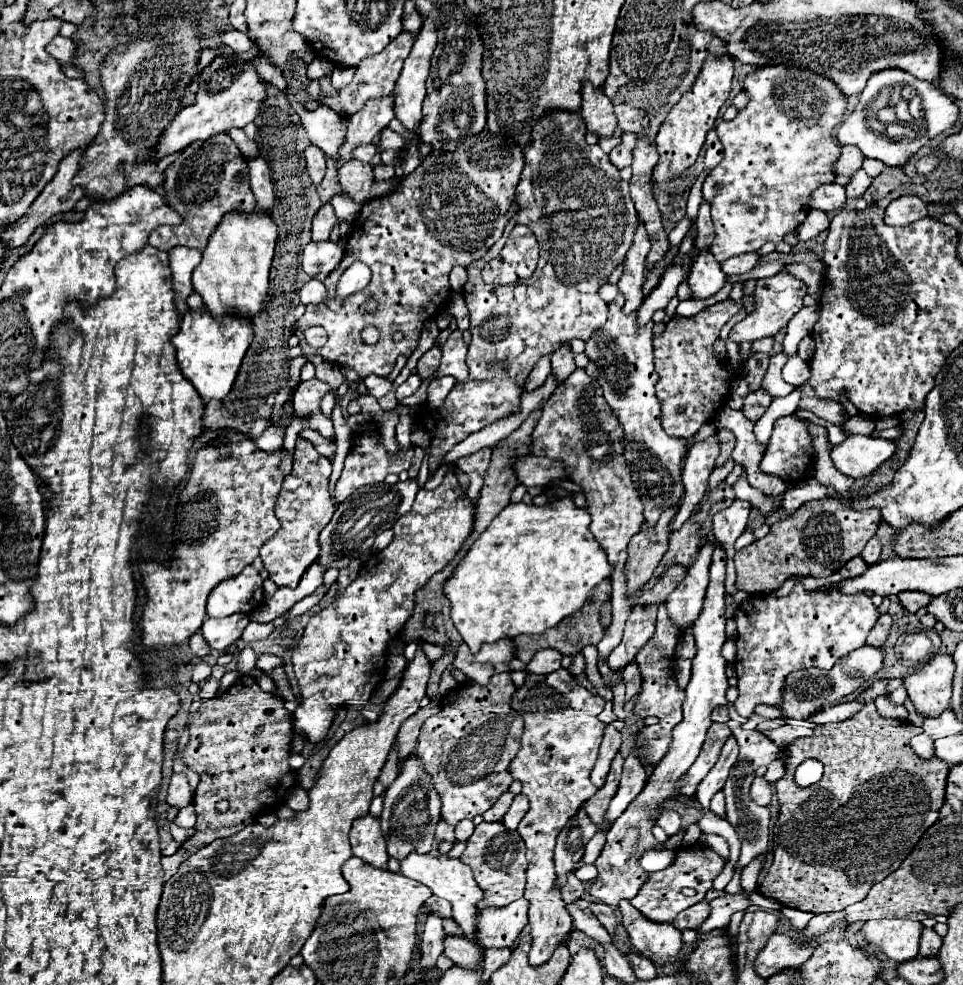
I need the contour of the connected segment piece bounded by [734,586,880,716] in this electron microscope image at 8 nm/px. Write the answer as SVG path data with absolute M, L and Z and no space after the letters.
M796 586L788 596L774 598L774 596L750 596L746 598L736 610L736 624L738 624L738 638L736 638L736 676L738 676L738 698L734 702L736 712L740 716L748 716L754 712L756 704L778 706L782 700L782 684L784 678L792 670L800 668L824 668L830 670L836 660L860 646L864 646L870 628L876 624L880 612L872 604L870 596L864 592L858 594L840 594L840 592L808 592L802 586Z

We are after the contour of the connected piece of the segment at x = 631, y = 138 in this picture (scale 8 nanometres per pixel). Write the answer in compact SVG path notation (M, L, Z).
M624 134L622 136L622 142L610 152L610 162L616 166L616 168L626 168L632 164L632 150L634 150L634 144L636 144L636 136L634 134Z

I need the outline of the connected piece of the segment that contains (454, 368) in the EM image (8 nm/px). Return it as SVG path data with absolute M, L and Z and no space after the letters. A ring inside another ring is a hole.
M454 330L446 344L442 346L442 362L438 366L438 370L434 372L434 376L452 376L458 382L466 382L468 380L468 366L464 362L466 358L466 350L468 346L462 340L462 332Z

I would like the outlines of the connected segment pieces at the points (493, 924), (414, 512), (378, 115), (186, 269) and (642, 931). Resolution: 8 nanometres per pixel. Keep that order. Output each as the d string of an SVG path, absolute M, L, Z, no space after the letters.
M524 898L504 908L484 908L478 916L476 940L484 948L512 946L528 922L528 902Z
M448 472L438 488L434 490L422 488L416 494L412 510L402 518L398 518L392 526L394 540L360 570L356 580L352 580L350 586L344 590L344 594L338 596L334 604L330 604L330 610L320 610L306 624L304 636L292 654L294 674L298 678L302 694L302 704L292 714L294 730L302 732L310 742L318 742L326 736L332 724L334 718L332 708L352 698L370 698L372 690L384 676L384 650L388 640L392 640L402 630L406 620L412 616L414 592L422 584L426 584L432 574L442 570L454 558L454 554L460 550L462 542L470 534L472 522L474 522L474 502L460 490L454 472Z
M386 96L382 100L368 100L362 110L358 110L354 116L348 118L348 132L344 138L344 144L340 146L338 154L338 166L350 162L352 152L362 146L370 144L372 138L388 126L388 122L394 118L392 112L392 96Z
M177 246L169 251L172 271L173 291L176 292L176 310L186 314L190 308L186 298L192 294L192 272L202 259L202 252L185 246Z
M620 902L622 924L632 940L632 946L646 958L650 958L656 966L668 964L668 960L676 960L682 948L682 932L672 924L656 924L632 908L630 902Z

